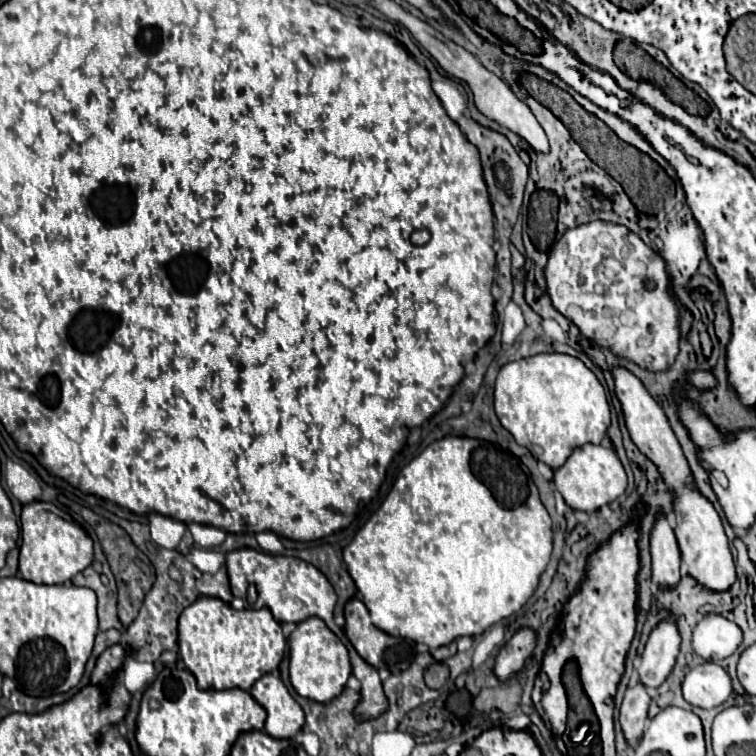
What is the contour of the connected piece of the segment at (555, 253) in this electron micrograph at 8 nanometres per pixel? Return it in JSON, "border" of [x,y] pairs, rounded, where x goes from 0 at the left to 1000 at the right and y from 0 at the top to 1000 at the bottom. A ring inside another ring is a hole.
{"border":[[[788,290],[749,303],[725,332],[720,369],[730,406],[754,422],[778,451],[865,493],[881,491],[892,480],[899,464],[899,414],[897,401],[886,388],[886,364],[881,358],[881,348],[831,300]],[[857,374],[865,374],[865,380],[857,382]]]}

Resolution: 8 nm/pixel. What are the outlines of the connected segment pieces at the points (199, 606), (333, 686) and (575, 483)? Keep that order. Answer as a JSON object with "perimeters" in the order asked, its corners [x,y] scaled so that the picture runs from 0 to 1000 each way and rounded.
{"perimeters":[[[[262,790],[235,819],[235,864],[259,896],[262,911],[323,911],[341,896],[365,888],[378,858],[378,843],[354,806],[312,808],[288,790]]],[[[410,816],[384,837],[381,843],[384,858],[384,901],[394,919],[407,922],[421,930],[431,930],[447,917],[452,917],[466,885],[460,874],[460,858],[455,851],[431,829],[431,824],[421,816]]],[[[770,589],[759,594],[751,610],[733,623],[733,642],[746,663],[765,676],[788,676],[802,665],[810,665],[828,647],[828,623],[812,594],[796,589]]]]}

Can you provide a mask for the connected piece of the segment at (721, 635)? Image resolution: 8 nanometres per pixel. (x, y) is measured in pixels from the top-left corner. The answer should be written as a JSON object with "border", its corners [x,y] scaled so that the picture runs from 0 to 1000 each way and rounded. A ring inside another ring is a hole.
{"border":[[[934,813],[921,829],[915,853],[918,861],[934,874],[952,874],[966,869],[981,851],[981,835],[974,824],[955,813]]]}

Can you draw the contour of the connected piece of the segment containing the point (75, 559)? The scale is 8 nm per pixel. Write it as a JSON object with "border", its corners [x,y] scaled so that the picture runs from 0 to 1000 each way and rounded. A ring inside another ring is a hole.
{"border":[[[45,663],[29,671],[29,724],[26,724],[26,761],[42,771],[90,771],[101,758],[122,745],[122,713],[114,702],[87,684],[69,665]]]}

